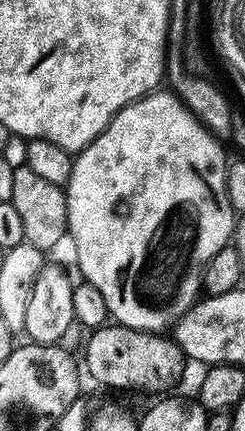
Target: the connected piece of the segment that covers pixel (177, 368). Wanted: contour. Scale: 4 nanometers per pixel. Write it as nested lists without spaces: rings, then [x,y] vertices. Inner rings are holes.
[[[105,324],[93,329],[88,338],[88,347],[84,350],[84,358],[88,361],[88,374],[96,382],[104,386],[113,386],[116,390],[134,390],[138,386],[148,386],[151,382],[164,382],[167,378],[176,378],[184,370],[186,359],[183,350],[171,337],[161,336],[156,332],[132,330],[129,326]]]

